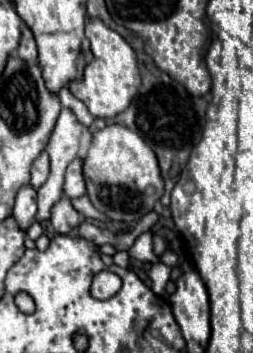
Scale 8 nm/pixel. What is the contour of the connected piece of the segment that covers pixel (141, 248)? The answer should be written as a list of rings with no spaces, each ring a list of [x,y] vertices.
[[[143,232],[135,244],[129,250],[129,256],[141,260],[141,262],[159,262],[159,258],[153,254],[153,244],[151,244],[151,232]]]

